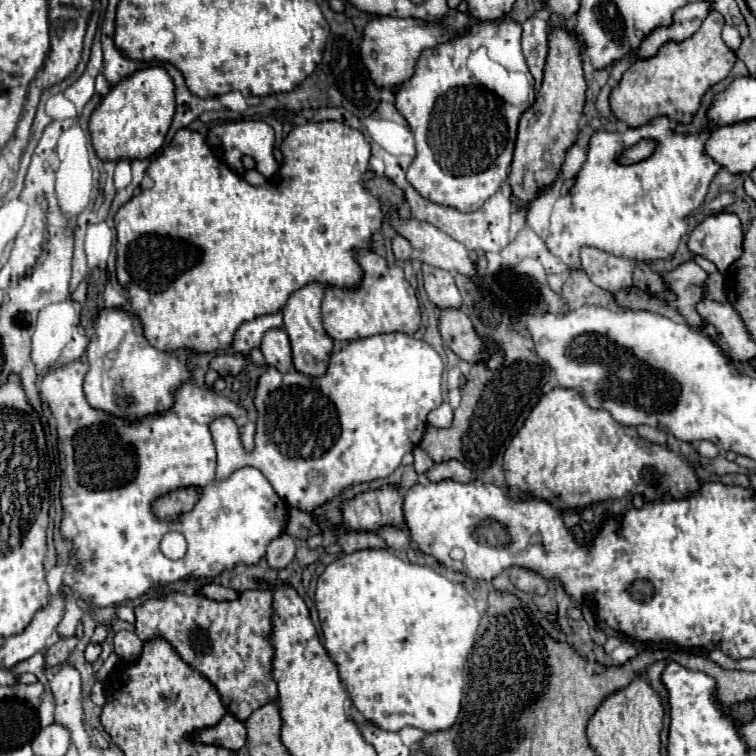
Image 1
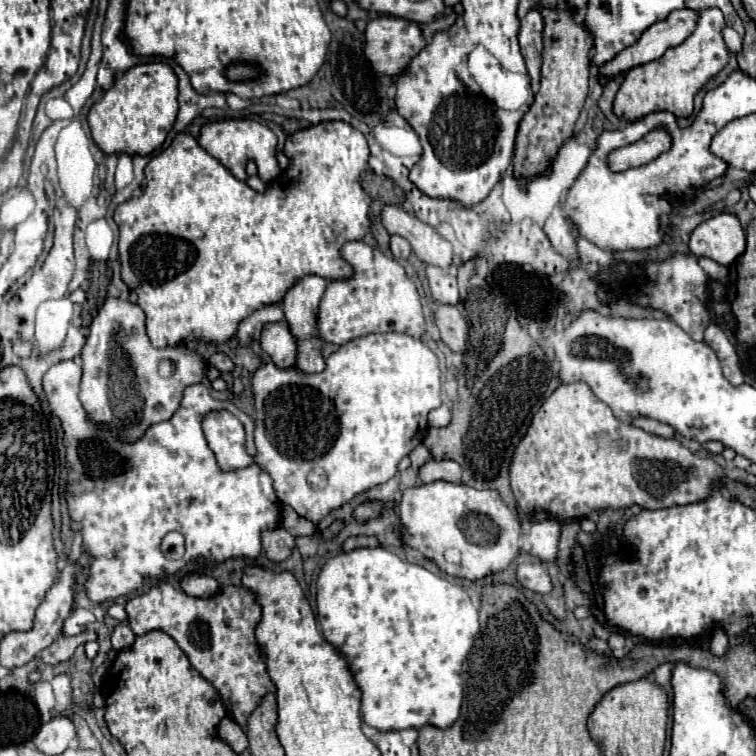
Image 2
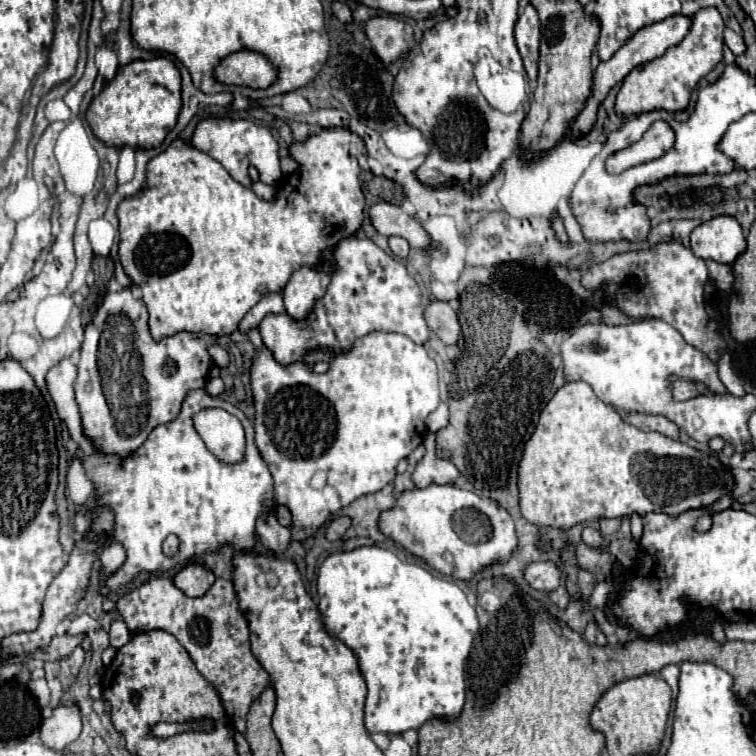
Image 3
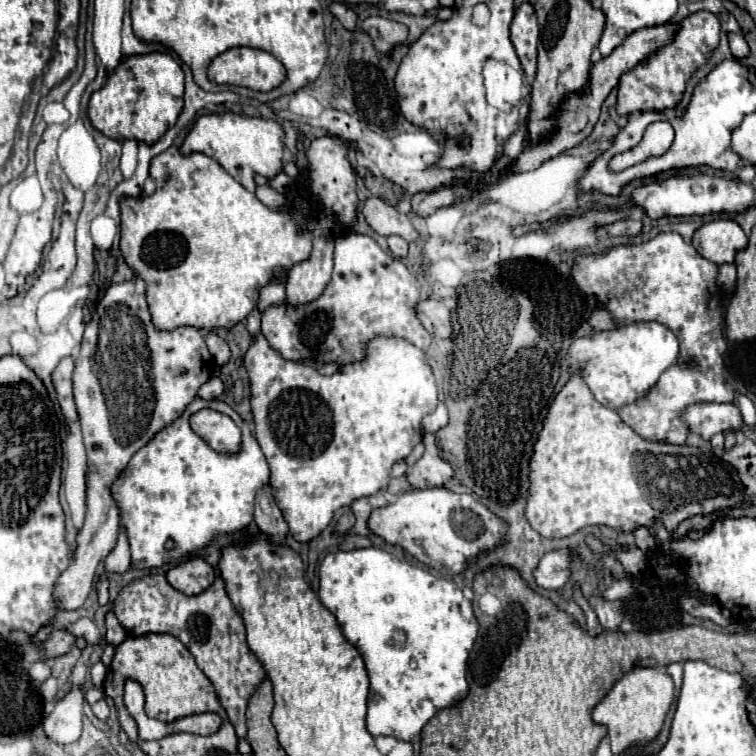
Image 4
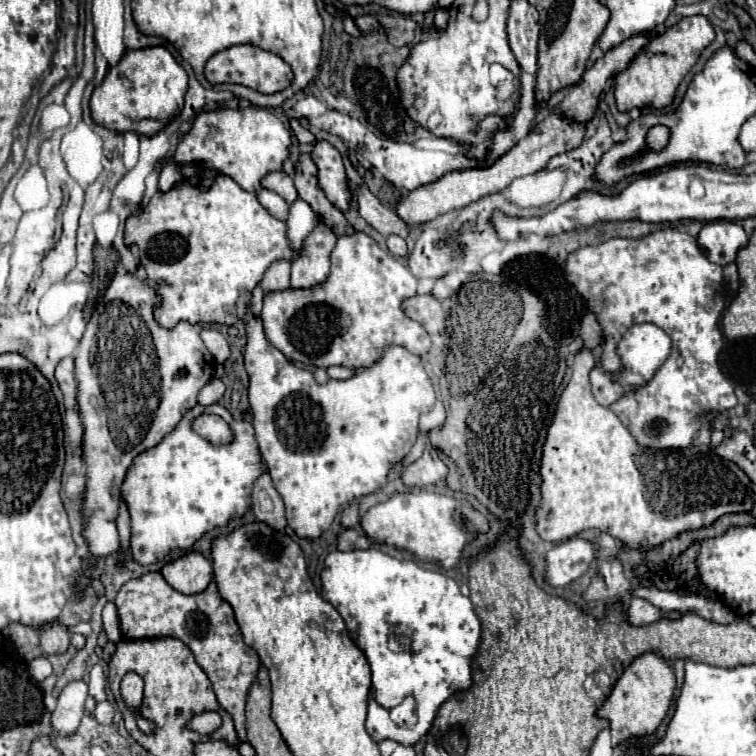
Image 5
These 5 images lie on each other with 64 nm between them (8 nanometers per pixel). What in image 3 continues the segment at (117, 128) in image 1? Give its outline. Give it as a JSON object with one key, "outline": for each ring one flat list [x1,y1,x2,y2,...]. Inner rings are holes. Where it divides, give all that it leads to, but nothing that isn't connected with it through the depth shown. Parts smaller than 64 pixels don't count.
{"outline":[[156,56,150,60,132,60,130,64,120,66,118,74,90,102,86,118,96,138,110,146,130,144,132,148,156,148,176,124,182,108,180,92,182,78,170,58]]}

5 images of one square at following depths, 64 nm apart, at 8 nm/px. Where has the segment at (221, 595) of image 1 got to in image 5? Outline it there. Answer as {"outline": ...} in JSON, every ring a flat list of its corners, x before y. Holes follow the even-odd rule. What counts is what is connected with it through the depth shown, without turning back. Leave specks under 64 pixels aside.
{"outline":[[188,552,168,562,160,574,164,580,182,594,198,594,212,580,212,564,198,552]]}

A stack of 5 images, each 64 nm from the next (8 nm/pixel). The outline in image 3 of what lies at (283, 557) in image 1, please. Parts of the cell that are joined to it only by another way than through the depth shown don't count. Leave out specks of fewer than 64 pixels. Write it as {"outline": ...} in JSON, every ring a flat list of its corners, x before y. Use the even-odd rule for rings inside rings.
{"outline":[[270,508,268,512,264,512,264,514,258,518,256,530,258,530,258,536,260,536,262,544,264,544,268,550,272,550,274,554,278,554,278,556,280,556,280,554,286,550,286,546,290,544,290,530,278,522,276,508]]}

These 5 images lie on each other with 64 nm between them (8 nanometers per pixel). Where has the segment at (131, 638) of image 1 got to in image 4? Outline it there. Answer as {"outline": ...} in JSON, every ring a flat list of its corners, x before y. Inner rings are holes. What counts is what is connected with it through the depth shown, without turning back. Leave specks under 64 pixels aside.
{"outline":[[108,610,108,614,106,614,106,642,112,646,118,646,124,638,126,638,126,632,124,632,122,624,118,622,116,614,112,610]]}

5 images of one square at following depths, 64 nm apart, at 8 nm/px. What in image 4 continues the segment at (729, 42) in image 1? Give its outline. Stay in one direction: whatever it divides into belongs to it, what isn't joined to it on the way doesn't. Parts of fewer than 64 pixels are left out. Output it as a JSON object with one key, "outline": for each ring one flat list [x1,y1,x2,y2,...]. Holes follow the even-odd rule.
{"outline":[[728,34,728,40,730,40,730,52,732,52,734,58,742,60,750,54,750,48,748,48,746,40,740,34]]}

